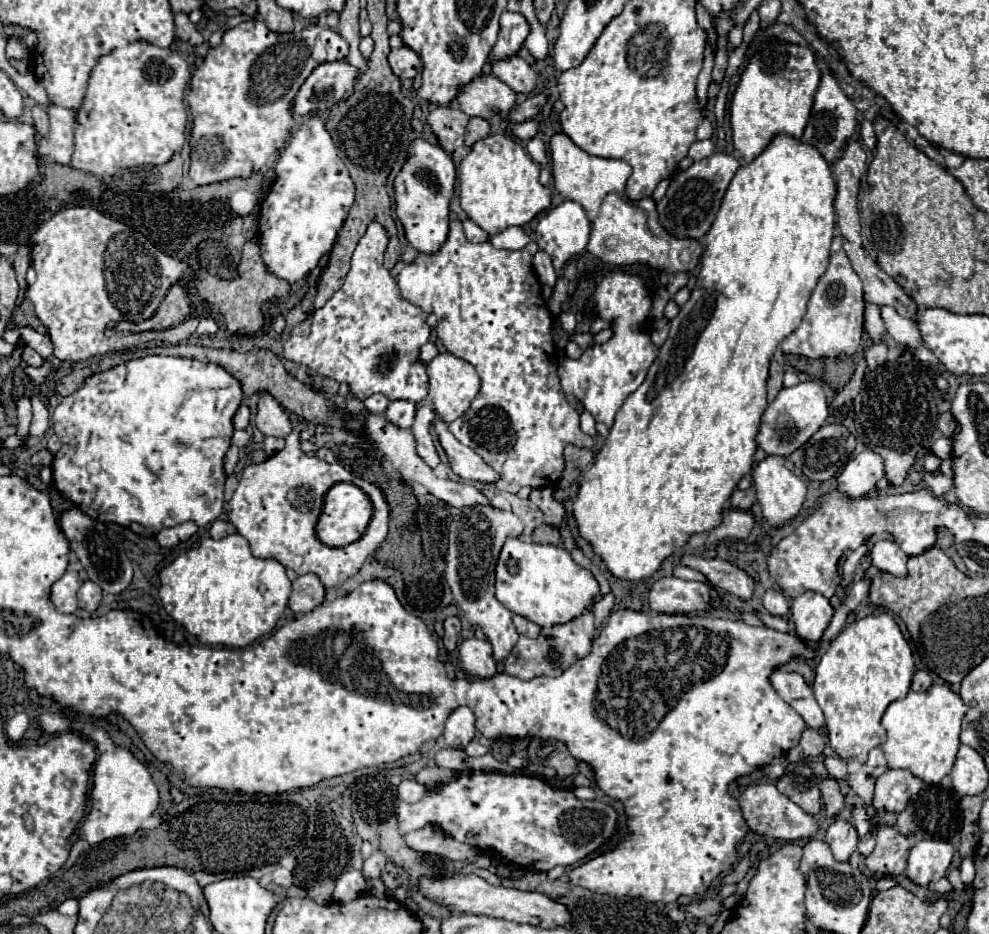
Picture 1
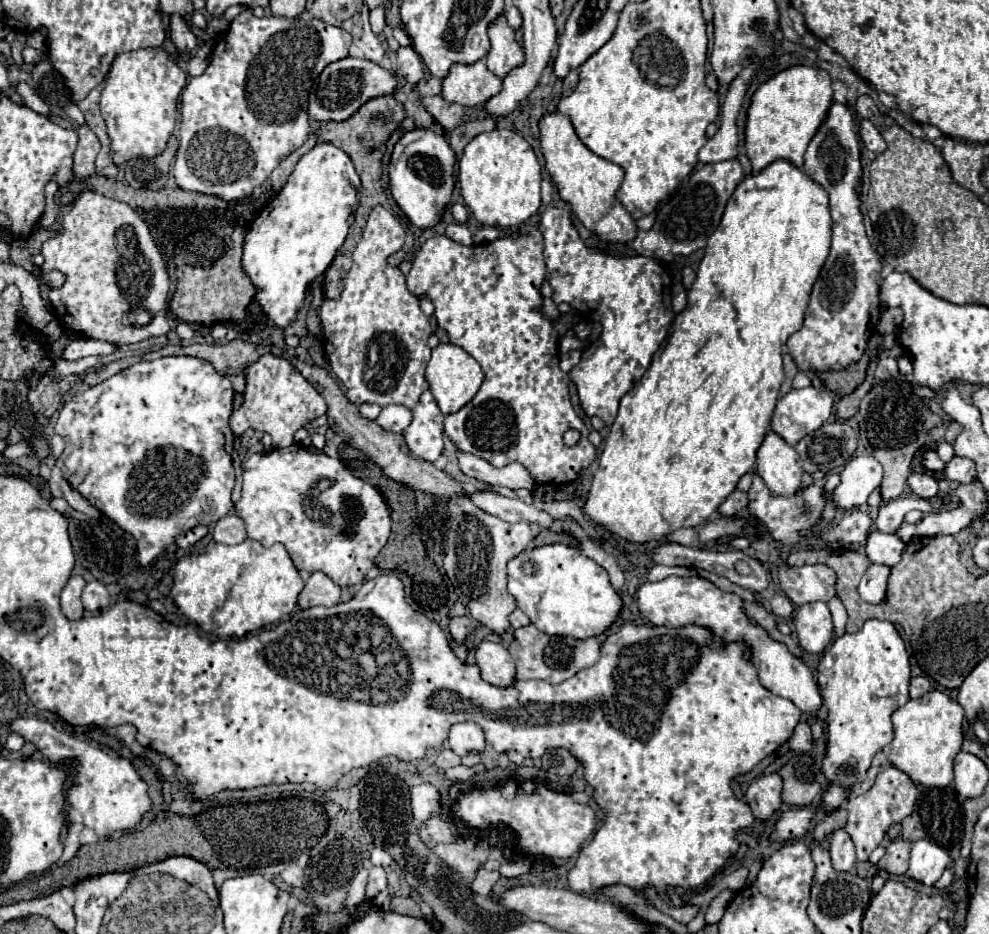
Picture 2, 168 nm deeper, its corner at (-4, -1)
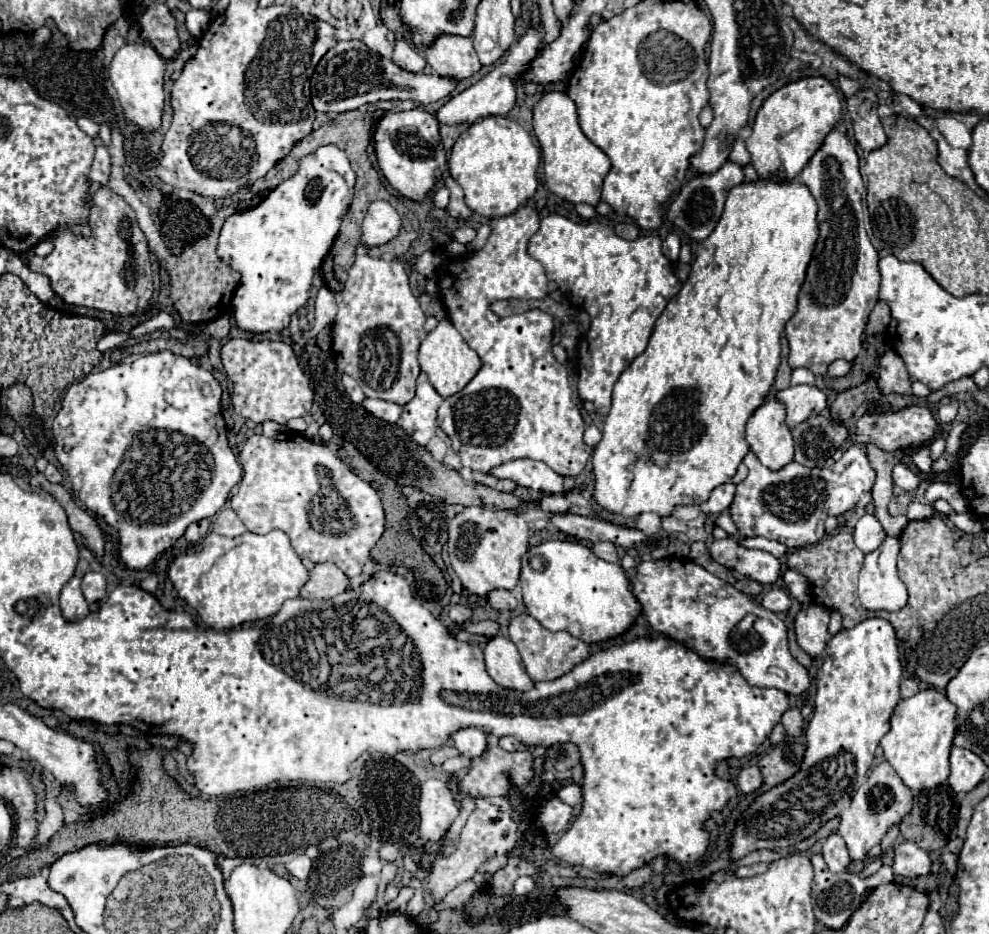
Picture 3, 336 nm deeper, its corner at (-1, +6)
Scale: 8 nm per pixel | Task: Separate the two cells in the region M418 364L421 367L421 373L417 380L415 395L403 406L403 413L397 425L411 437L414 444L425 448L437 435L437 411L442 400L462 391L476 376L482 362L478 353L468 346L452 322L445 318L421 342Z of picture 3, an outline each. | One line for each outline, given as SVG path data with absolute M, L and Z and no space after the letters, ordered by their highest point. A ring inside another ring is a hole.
M448 318L440 321L434 330L427 334L427 337L421 342L418 364L421 367L421 372L428 376L430 383L443 399L452 397L452 395L462 391L482 366L478 353L468 346L468 343L464 341L462 335L458 333L456 327L452 325Z
M421 372L412 400L403 406L399 425L414 444L425 448L428 442L437 435L437 411L443 397L437 393L428 376Z

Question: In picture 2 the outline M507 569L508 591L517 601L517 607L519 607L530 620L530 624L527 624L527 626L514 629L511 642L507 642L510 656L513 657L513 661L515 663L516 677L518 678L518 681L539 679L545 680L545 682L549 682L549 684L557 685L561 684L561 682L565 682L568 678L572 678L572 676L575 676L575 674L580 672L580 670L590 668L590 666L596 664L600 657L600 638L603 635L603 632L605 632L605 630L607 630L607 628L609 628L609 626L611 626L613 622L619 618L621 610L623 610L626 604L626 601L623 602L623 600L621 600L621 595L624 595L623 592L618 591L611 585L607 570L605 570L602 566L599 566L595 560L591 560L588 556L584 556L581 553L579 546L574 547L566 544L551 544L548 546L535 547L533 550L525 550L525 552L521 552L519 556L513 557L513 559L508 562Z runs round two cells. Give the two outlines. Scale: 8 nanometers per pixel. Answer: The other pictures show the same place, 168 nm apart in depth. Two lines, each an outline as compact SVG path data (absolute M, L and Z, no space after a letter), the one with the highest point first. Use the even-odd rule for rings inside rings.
M551 544L525 550L508 562L508 591L517 601L517 607L526 614L530 624L552 636L568 636L577 640L591 637L601 638L603 632L619 618L626 601L621 600L623 592L611 585L609 574L595 560L581 553L579 546Z
M534 624L516 628L512 635L512 640L510 643L507 642L507 647L515 663L518 681L539 679L549 684L561 684L580 670L596 664L600 657L601 640L598 637L577 640L568 636L552 636L538 630Z

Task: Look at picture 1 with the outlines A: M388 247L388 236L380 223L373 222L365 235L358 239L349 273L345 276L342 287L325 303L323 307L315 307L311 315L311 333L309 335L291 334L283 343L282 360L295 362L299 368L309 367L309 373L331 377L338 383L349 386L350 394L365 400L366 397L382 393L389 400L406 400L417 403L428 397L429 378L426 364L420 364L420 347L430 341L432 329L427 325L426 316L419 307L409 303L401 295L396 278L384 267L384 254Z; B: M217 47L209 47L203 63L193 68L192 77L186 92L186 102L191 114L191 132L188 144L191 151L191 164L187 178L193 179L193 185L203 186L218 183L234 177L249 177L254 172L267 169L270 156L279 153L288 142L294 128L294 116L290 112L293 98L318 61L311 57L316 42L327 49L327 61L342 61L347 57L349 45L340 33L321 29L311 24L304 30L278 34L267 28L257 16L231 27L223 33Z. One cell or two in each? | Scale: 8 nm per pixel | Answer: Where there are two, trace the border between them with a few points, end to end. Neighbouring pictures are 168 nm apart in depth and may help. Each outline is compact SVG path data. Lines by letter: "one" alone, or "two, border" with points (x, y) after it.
A: one
B: one

